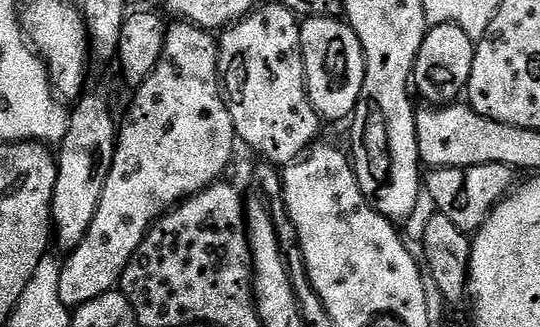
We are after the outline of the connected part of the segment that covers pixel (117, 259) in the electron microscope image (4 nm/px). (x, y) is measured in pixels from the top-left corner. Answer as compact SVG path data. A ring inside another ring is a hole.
M173 21L168 24L165 32L165 44L163 45L163 57L159 57L159 65L155 67L155 73L147 77L136 88L133 95L133 104L129 107L129 112L122 118L119 123L119 130L113 148L113 164L107 173L107 181L103 185L103 197L99 201L99 209L95 213L95 221L91 221L91 229L87 229L87 237L77 246L71 254L62 262L61 276L59 277L59 301L70 309L75 309L103 293L114 290L121 282L121 274L125 271L125 266L131 261L131 257L139 249L139 245L145 240L145 234L149 228L161 218L167 211L173 210L178 203L185 199L190 199L193 195L198 195L203 189L207 189L212 183L218 182L221 175L229 167L229 162L233 159L233 143L238 142L237 134L233 131L233 122L231 113L225 104L225 97L220 78L217 74L217 45L218 40L210 32L196 27L194 23L184 21Z

